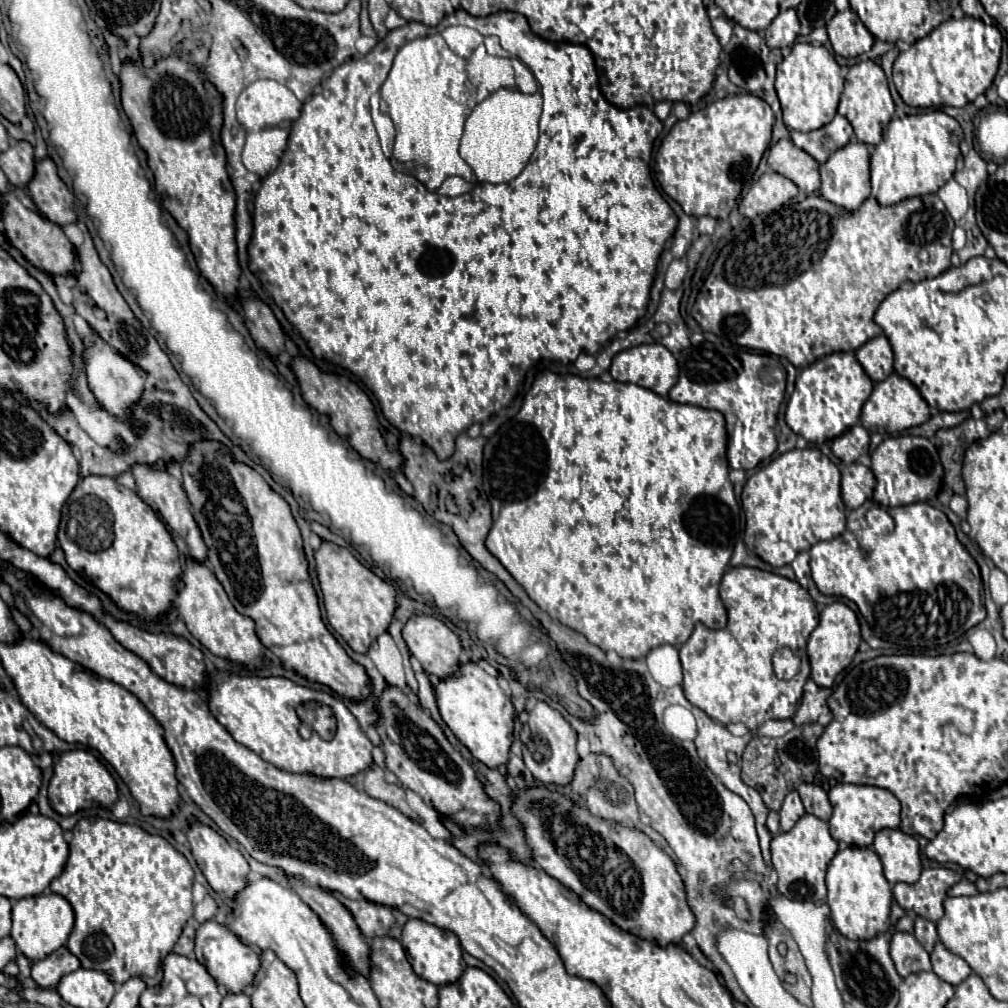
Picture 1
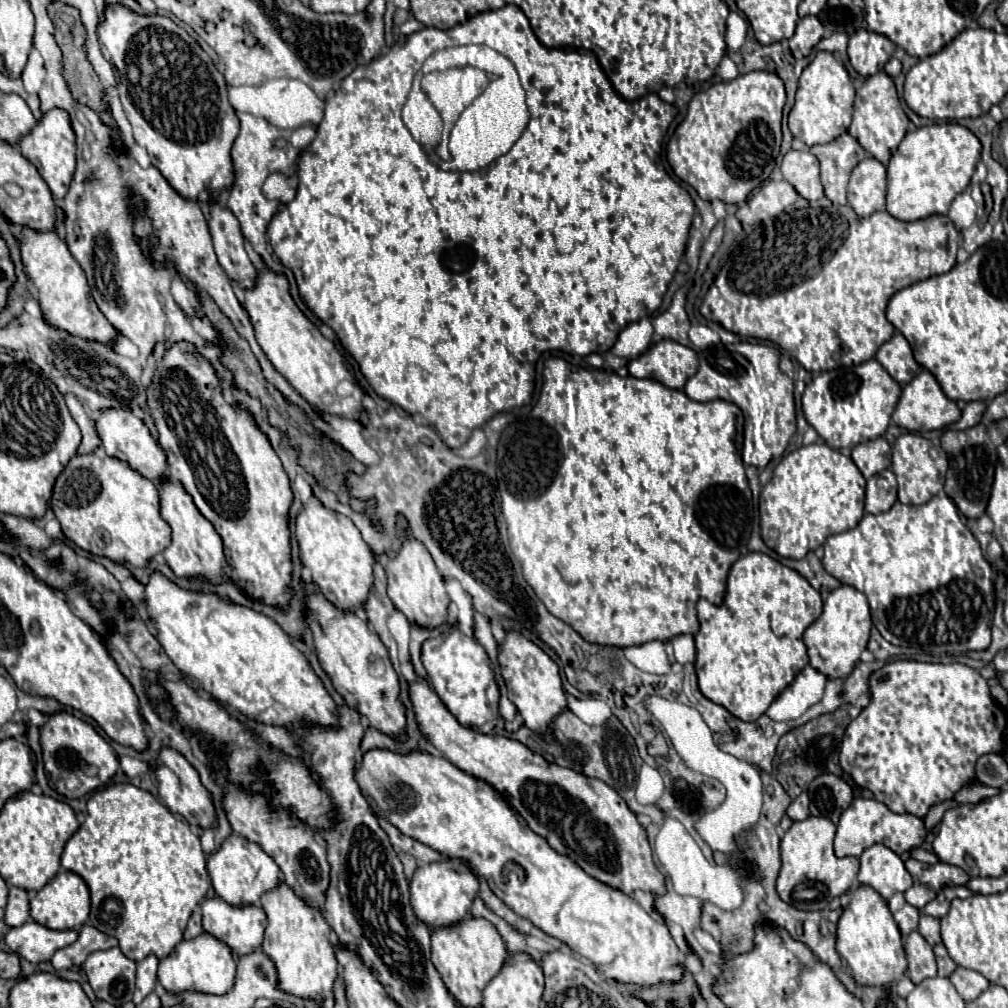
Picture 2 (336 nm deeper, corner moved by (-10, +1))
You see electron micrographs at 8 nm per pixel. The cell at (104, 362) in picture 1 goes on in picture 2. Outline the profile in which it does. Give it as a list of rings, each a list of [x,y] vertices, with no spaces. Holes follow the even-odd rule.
[[[31,228],[21,230],[19,250],[23,258],[23,272],[37,288],[37,298],[43,310],[43,316],[57,328],[85,338],[85,340],[97,340],[101,344],[113,346],[113,338],[117,336],[117,330],[111,326],[111,322],[103,316],[103,312],[97,308],[91,288],[87,284],[85,272],[77,264],[77,260],[71,256],[67,242],[63,242],[57,232],[35,232]]]

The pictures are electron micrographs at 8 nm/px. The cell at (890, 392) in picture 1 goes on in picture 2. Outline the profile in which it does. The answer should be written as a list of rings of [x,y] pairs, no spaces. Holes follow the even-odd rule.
[[[921,370],[915,380],[911,380],[905,388],[903,394],[897,402],[897,408],[893,412],[893,422],[901,428],[907,428],[909,432],[929,432],[929,430],[939,430],[943,426],[949,426],[961,418],[961,410],[957,402],[947,398],[935,380],[935,376],[927,370]]]

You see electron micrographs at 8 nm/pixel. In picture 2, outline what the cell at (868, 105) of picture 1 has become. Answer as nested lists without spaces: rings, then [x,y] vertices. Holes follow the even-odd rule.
[[[885,72],[869,76],[863,82],[863,86],[856,91],[855,112],[853,112],[853,122],[849,126],[851,136],[859,140],[859,144],[867,150],[867,154],[871,154],[883,166],[887,166],[889,158],[893,156],[903,136],[907,134],[907,128],[909,128],[909,118],[901,108],[893,80]]]

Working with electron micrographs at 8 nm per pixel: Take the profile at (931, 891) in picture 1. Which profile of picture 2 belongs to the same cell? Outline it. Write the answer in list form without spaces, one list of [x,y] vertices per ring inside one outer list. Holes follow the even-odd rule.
[[[909,858],[905,868],[913,876],[913,886],[905,892],[905,900],[915,908],[923,908],[927,902],[931,902],[943,886],[963,886],[969,880],[963,868],[945,862],[925,864]]]

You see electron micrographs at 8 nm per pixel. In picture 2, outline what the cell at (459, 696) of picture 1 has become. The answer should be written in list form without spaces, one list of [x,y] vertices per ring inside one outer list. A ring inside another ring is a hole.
[[[451,630],[447,634],[429,638],[421,648],[421,662],[427,670],[431,688],[439,694],[447,710],[467,728],[491,734],[499,718],[499,688],[489,664],[489,656],[481,644],[465,636],[461,630]]]

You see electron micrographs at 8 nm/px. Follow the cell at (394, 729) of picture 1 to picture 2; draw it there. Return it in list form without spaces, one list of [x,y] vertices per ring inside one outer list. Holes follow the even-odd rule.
[[[303,582],[303,594],[307,604],[309,630],[313,634],[315,652],[321,668],[331,678],[335,690],[345,698],[347,706],[369,718],[369,724],[395,738],[405,738],[405,708],[399,702],[399,680],[391,666],[387,648],[379,636],[369,630],[367,622],[355,616],[351,610],[333,606],[315,584]]]

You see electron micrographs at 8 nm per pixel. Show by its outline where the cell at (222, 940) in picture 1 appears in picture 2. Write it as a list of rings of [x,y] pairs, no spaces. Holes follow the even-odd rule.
[[[219,896],[205,898],[201,904],[201,914],[203,914],[203,930],[213,934],[215,938],[223,940],[235,956],[243,956],[249,952],[255,952],[261,942],[263,942],[263,932],[267,926],[267,916],[261,906],[231,906]]]

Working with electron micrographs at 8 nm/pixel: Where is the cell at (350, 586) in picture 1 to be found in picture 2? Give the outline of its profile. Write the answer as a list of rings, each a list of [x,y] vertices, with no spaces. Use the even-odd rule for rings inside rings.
[[[311,496],[295,518],[295,538],[303,564],[307,564],[313,582],[321,588],[329,602],[343,610],[353,610],[355,606],[365,604],[367,594],[373,586],[375,558],[355,524],[347,516],[325,508],[317,496]]]

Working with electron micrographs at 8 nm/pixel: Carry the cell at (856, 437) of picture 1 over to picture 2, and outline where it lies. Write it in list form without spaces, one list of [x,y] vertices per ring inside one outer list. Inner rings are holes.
[[[885,438],[857,444],[851,450],[851,458],[865,478],[871,478],[891,466],[891,446]]]

